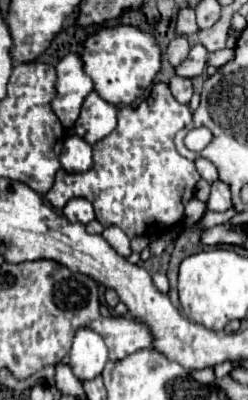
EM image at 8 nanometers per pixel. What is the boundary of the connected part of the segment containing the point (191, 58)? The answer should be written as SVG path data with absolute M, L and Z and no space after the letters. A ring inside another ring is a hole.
M196 44L196 46L192 46L188 58L176 66L176 76L196 78L204 72L206 64L208 64L208 50L202 44Z

